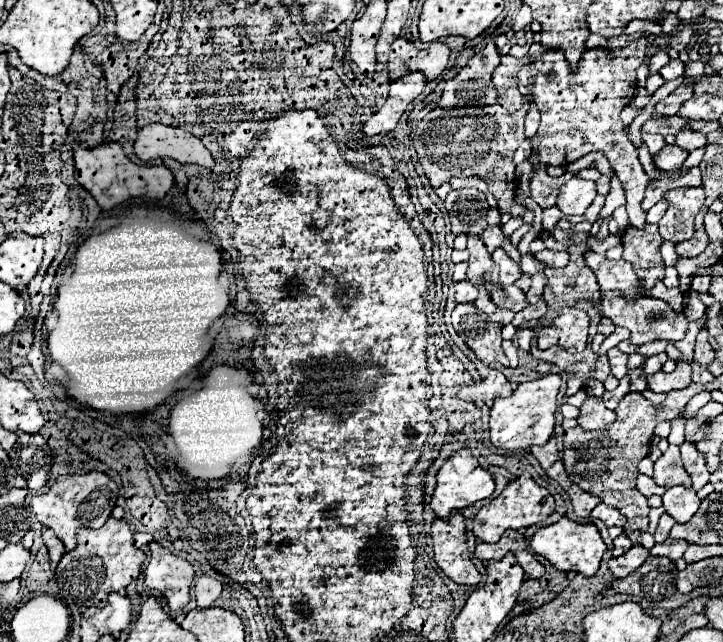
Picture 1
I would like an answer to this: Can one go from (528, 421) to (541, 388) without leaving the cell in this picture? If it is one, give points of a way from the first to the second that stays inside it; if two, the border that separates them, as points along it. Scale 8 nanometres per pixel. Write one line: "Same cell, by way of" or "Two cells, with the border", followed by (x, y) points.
Same cell, by way of (532, 404)

